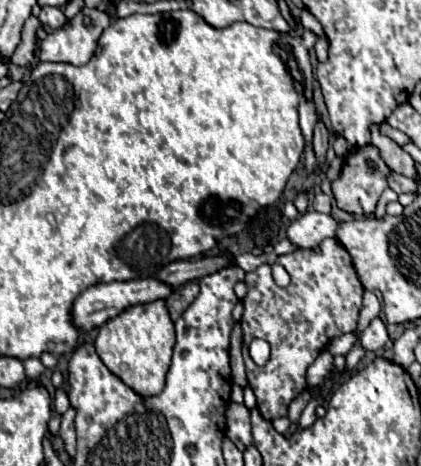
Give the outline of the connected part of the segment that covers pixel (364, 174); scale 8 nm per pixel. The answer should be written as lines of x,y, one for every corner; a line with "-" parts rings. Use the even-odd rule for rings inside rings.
364,146
354,150
352,154
346,156
346,162
342,166
342,172
336,180
332,180
332,194
336,200
336,206
344,212
350,214
358,214
358,216
370,216
386,188
386,174
390,172
390,168
384,164
384,160
378,154
378,148
-
370,164
374,166
374,170
370,170

